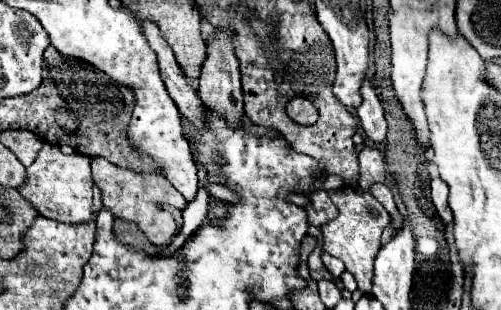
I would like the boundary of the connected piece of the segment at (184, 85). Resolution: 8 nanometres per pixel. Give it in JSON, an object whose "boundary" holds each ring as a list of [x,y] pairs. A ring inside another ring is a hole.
{"boundary":[[[148,20],[140,22],[140,24],[142,24],[144,36],[146,36],[150,48],[158,56],[158,66],[160,66],[162,80],[164,80],[172,100],[176,102],[182,118],[188,124],[192,124],[196,130],[202,130],[204,128],[204,106],[202,106],[202,100],[198,96],[196,88],[192,88],[192,84],[180,72],[180,66],[176,64],[172,48],[168,48],[166,40],[160,36],[160,30],[156,28],[156,24],[152,24]]]}

